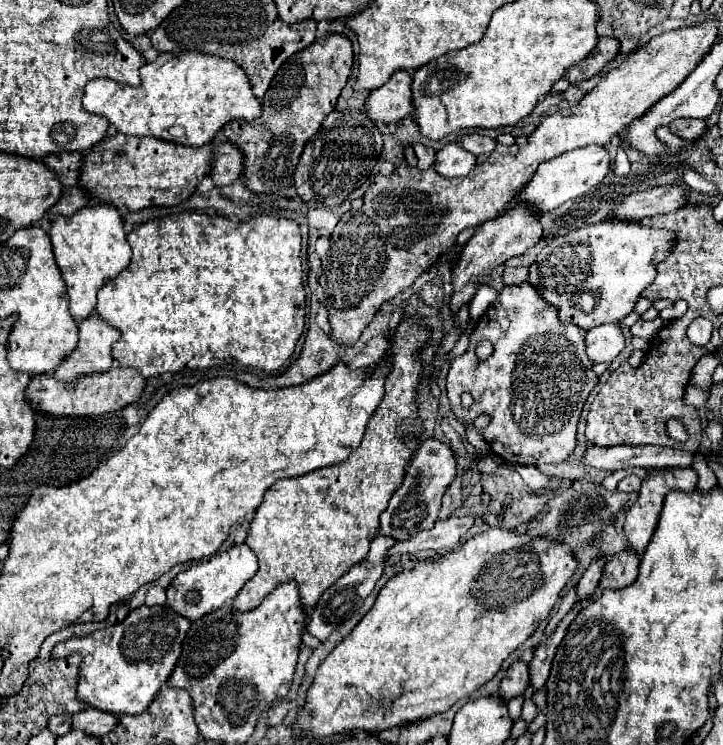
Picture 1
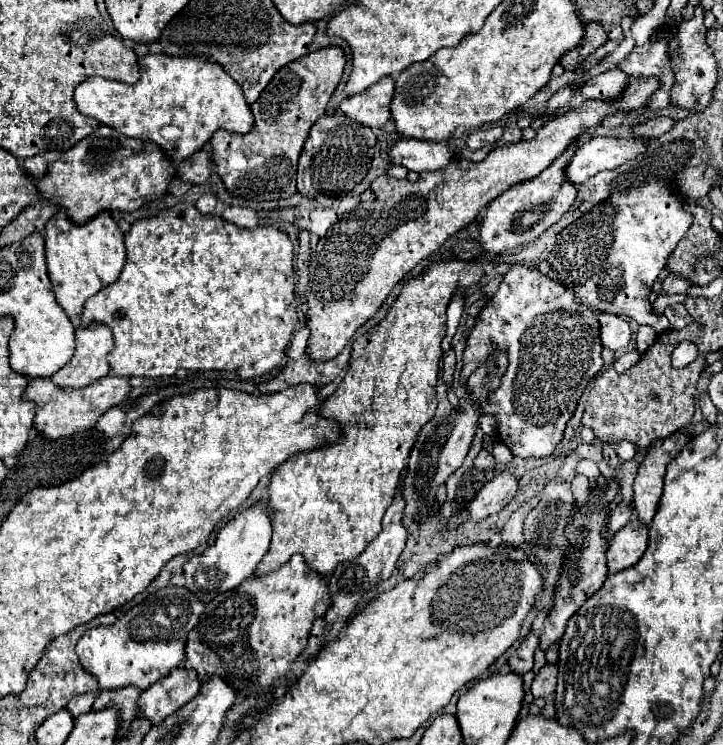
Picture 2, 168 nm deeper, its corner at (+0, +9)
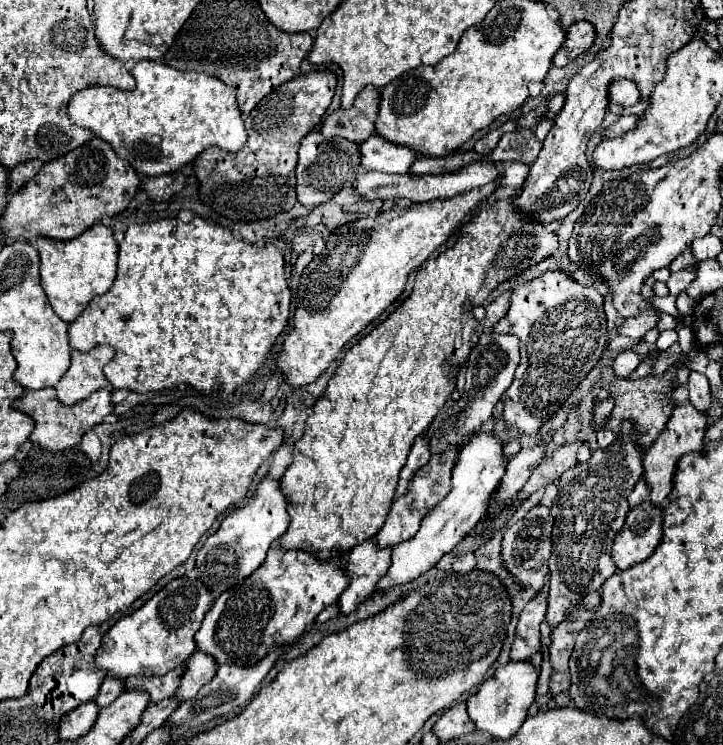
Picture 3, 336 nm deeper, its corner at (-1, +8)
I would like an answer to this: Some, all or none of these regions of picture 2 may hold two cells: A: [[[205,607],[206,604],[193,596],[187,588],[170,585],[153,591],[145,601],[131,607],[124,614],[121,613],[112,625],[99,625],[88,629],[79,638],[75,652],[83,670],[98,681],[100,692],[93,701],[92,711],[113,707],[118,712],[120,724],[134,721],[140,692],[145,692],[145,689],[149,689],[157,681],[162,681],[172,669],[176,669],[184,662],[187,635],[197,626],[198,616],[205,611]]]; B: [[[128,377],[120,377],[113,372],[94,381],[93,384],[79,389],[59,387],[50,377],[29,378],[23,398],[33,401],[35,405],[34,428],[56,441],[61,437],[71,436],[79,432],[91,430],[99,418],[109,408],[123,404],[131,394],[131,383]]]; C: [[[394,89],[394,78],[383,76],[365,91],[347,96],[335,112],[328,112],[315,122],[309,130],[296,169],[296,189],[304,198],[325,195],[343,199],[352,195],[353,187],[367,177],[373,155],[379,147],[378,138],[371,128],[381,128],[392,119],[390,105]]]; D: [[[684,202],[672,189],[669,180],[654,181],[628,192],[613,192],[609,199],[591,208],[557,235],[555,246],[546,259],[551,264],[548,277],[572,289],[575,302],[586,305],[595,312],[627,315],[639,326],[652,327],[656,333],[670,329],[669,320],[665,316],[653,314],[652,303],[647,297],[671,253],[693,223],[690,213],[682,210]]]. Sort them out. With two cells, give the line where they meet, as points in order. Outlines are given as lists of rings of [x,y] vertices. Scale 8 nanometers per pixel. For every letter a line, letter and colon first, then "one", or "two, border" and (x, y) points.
A: two, border (100, 690), (131, 686), (139, 692)
B: one
C: two, border (337, 109), (340, 109), (356, 122), (365, 124), (370, 128)
D: one

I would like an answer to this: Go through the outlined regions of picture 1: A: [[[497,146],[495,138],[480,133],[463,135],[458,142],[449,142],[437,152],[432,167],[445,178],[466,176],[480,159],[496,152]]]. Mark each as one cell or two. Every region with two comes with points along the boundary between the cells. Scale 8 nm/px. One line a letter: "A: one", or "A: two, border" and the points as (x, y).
A: two, border (458, 140), (464, 149), (473, 153), (479, 159)

